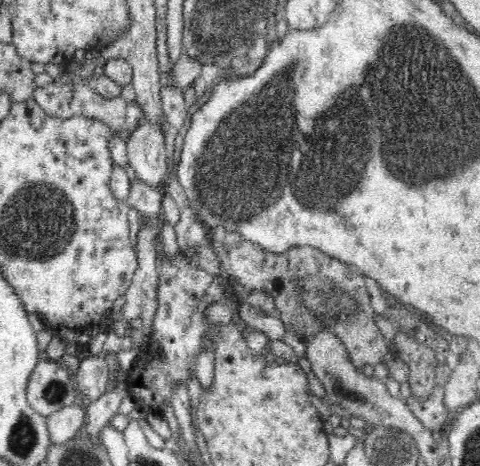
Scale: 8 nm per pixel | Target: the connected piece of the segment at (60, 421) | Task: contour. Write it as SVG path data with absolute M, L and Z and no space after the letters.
M77 401L71 407L60 409L48 420L49 445L63 444L80 434L85 425L85 408Z

